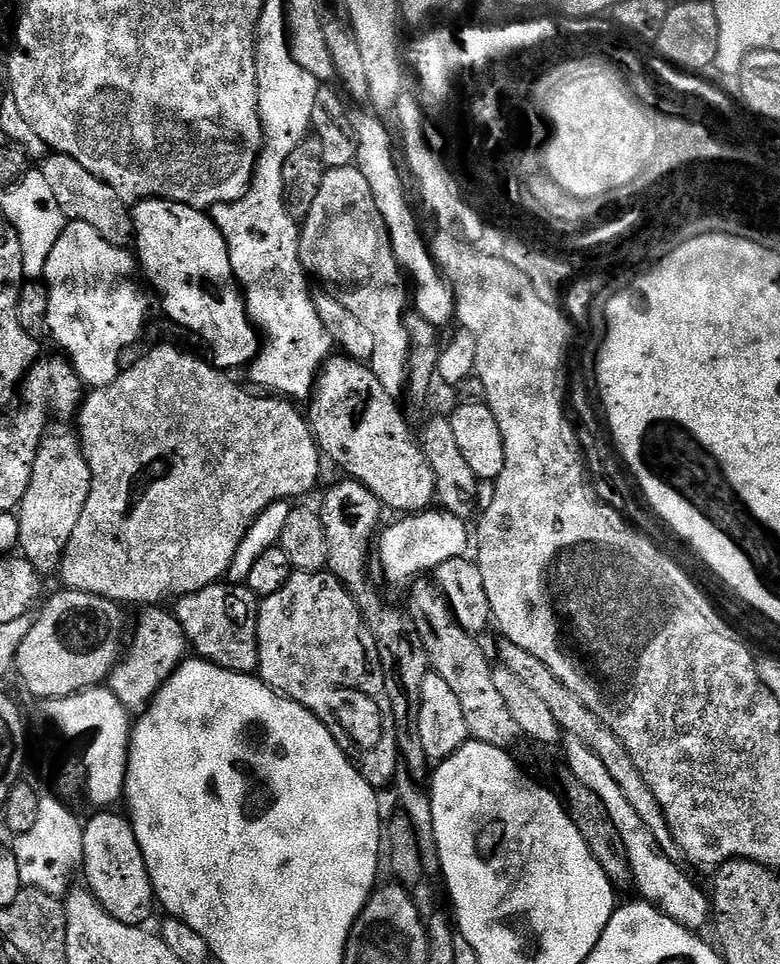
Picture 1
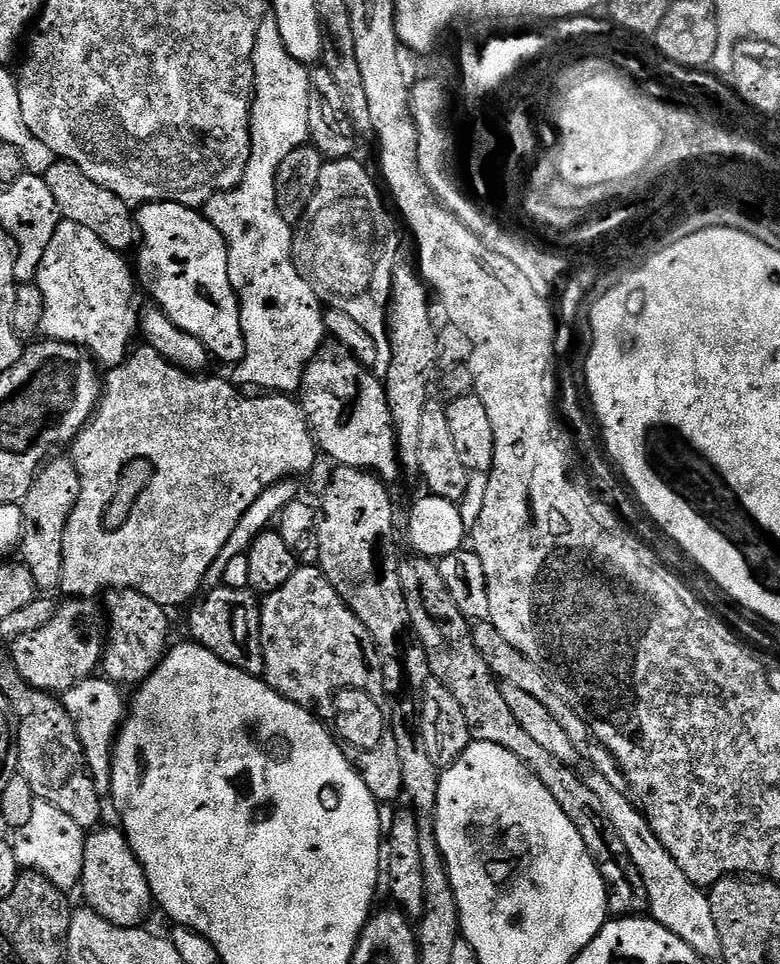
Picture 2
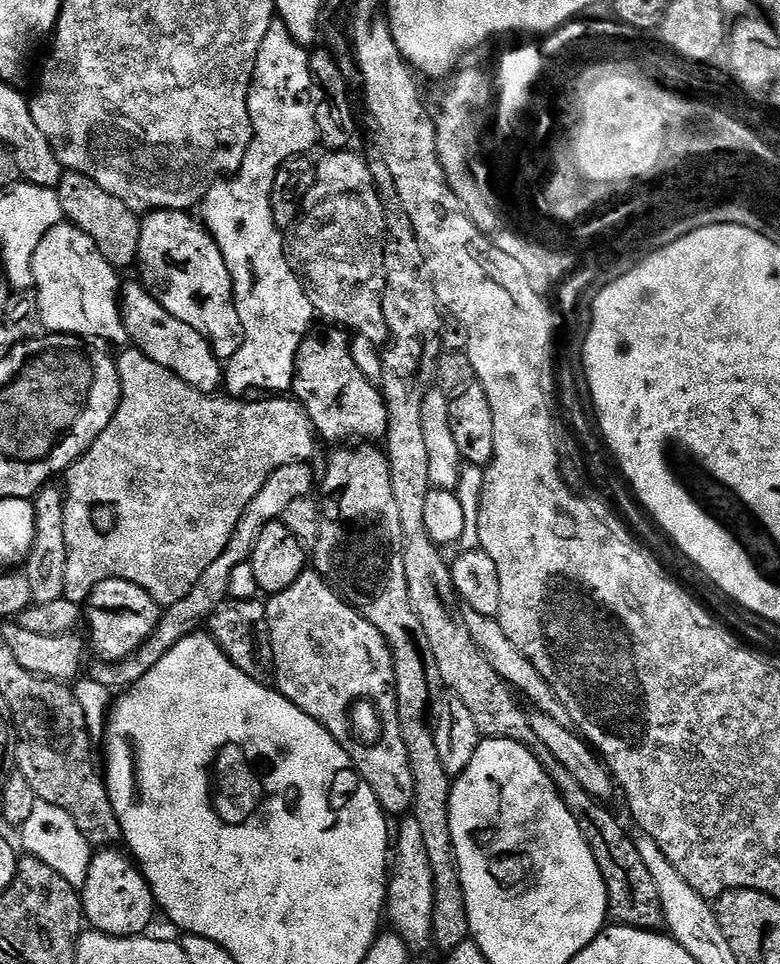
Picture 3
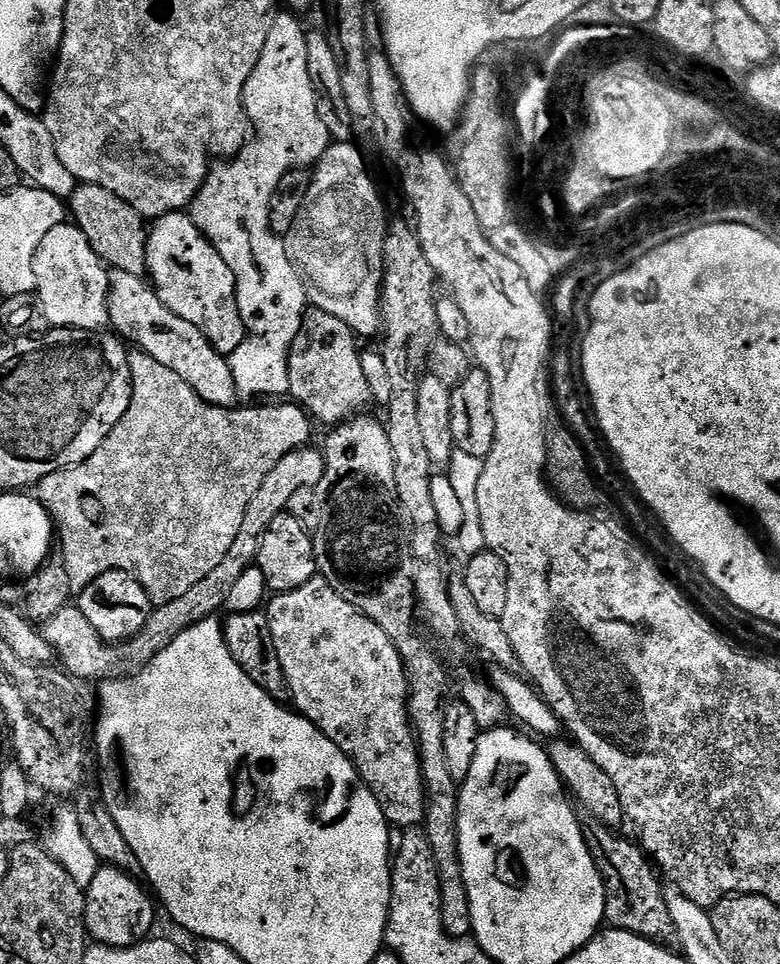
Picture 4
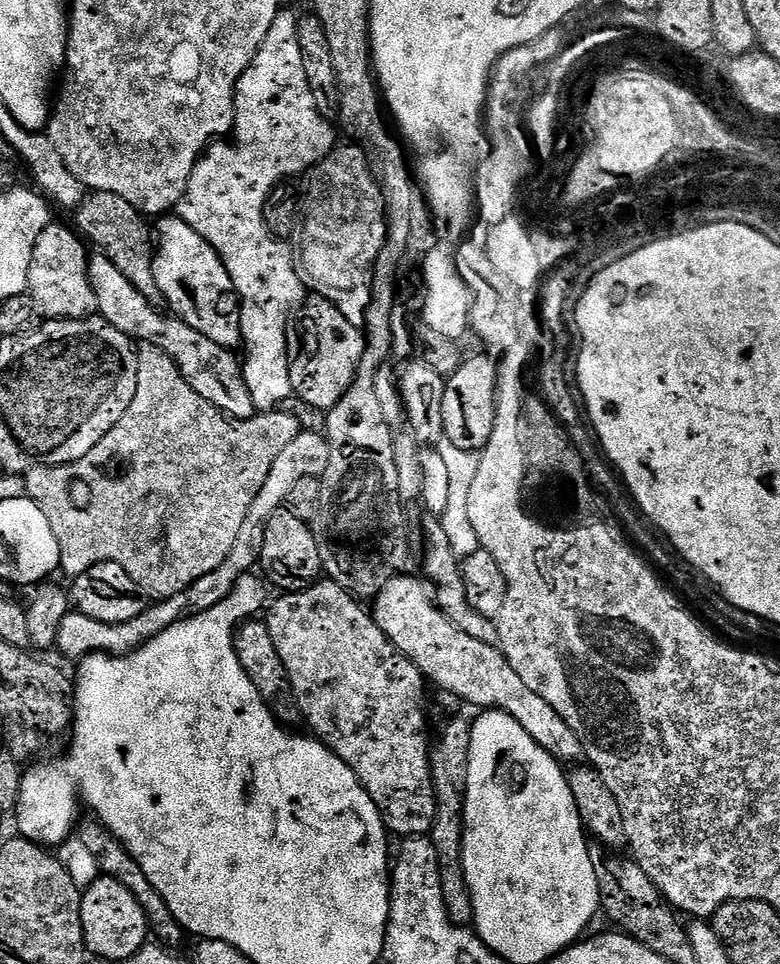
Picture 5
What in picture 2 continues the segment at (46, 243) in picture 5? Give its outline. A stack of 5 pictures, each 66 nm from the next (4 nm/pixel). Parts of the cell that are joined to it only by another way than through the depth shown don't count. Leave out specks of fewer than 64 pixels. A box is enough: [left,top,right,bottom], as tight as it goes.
[34,219,138,366]

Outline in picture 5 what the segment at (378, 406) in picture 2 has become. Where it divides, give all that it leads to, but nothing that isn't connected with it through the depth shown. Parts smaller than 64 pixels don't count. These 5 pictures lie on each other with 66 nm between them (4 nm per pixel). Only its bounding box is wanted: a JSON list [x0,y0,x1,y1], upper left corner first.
[288,294,365,408]

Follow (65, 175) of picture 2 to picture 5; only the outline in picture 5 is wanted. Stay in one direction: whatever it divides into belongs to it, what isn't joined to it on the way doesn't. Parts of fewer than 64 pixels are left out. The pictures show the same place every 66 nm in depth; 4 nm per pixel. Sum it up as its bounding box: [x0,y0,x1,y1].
[75,192,165,306]

